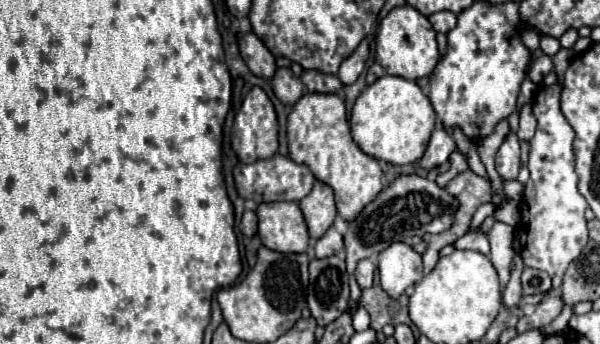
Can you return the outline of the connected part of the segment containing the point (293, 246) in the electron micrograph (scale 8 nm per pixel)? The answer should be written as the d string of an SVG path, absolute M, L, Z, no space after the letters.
M295 201L261 203L257 207L259 237L265 247L279 253L305 253L309 247L309 233Z

